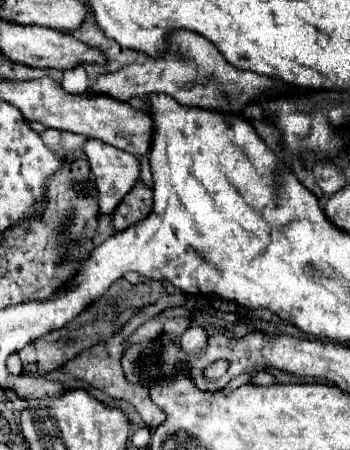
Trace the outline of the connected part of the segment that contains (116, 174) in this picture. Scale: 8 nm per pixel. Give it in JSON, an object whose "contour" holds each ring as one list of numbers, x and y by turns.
{"contour":[[88,140,84,154,94,174,100,216,112,216,122,198,138,182,140,162,136,156,100,140]]}

